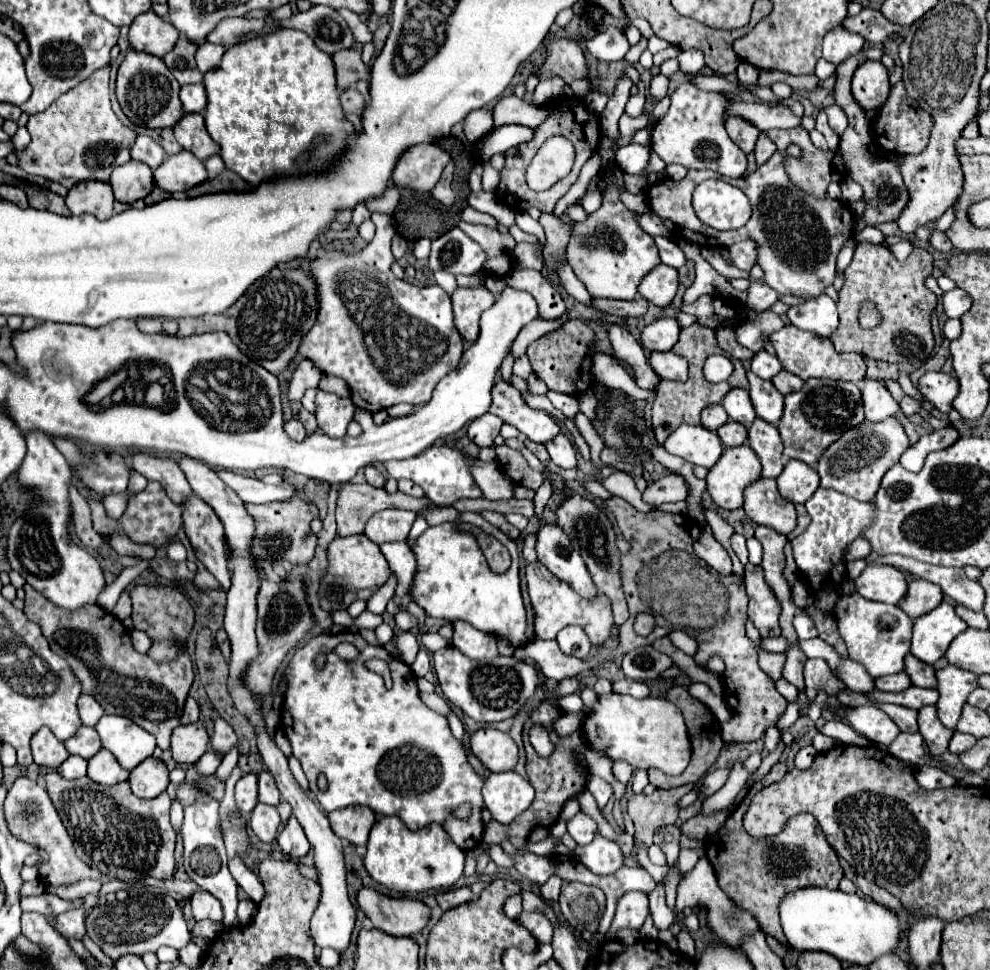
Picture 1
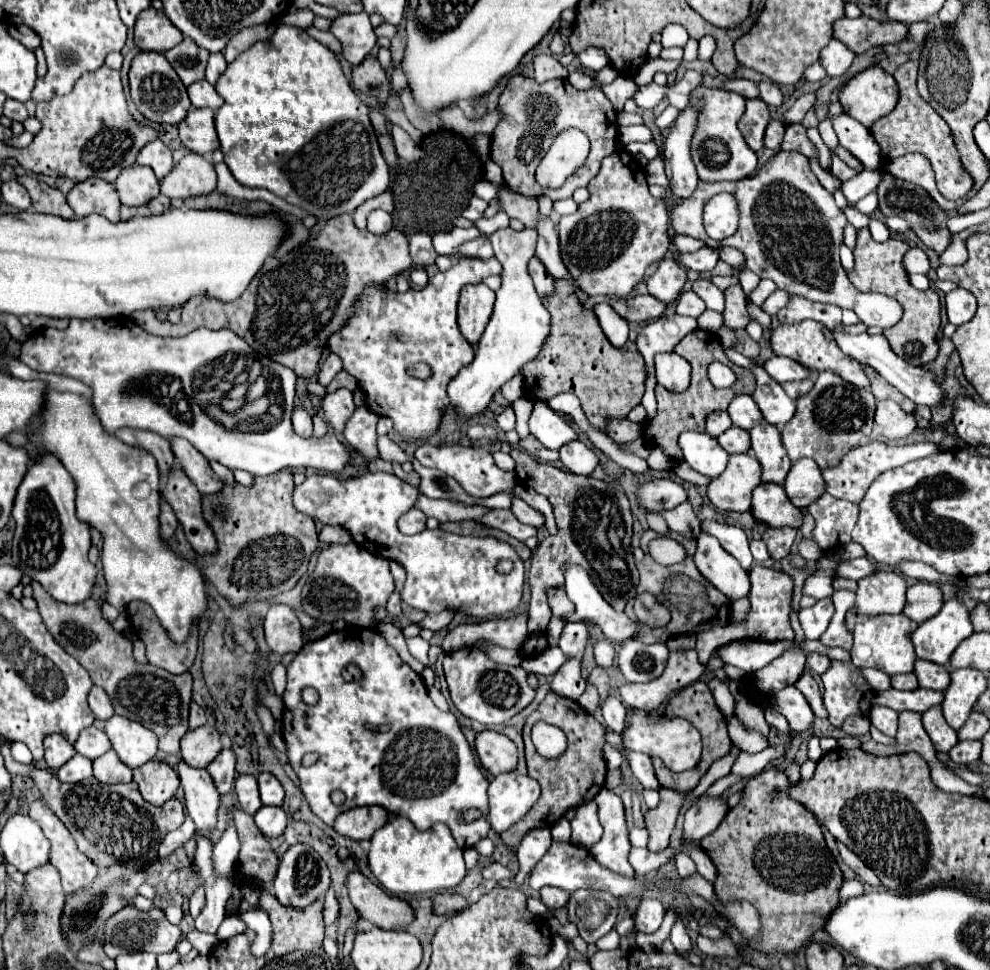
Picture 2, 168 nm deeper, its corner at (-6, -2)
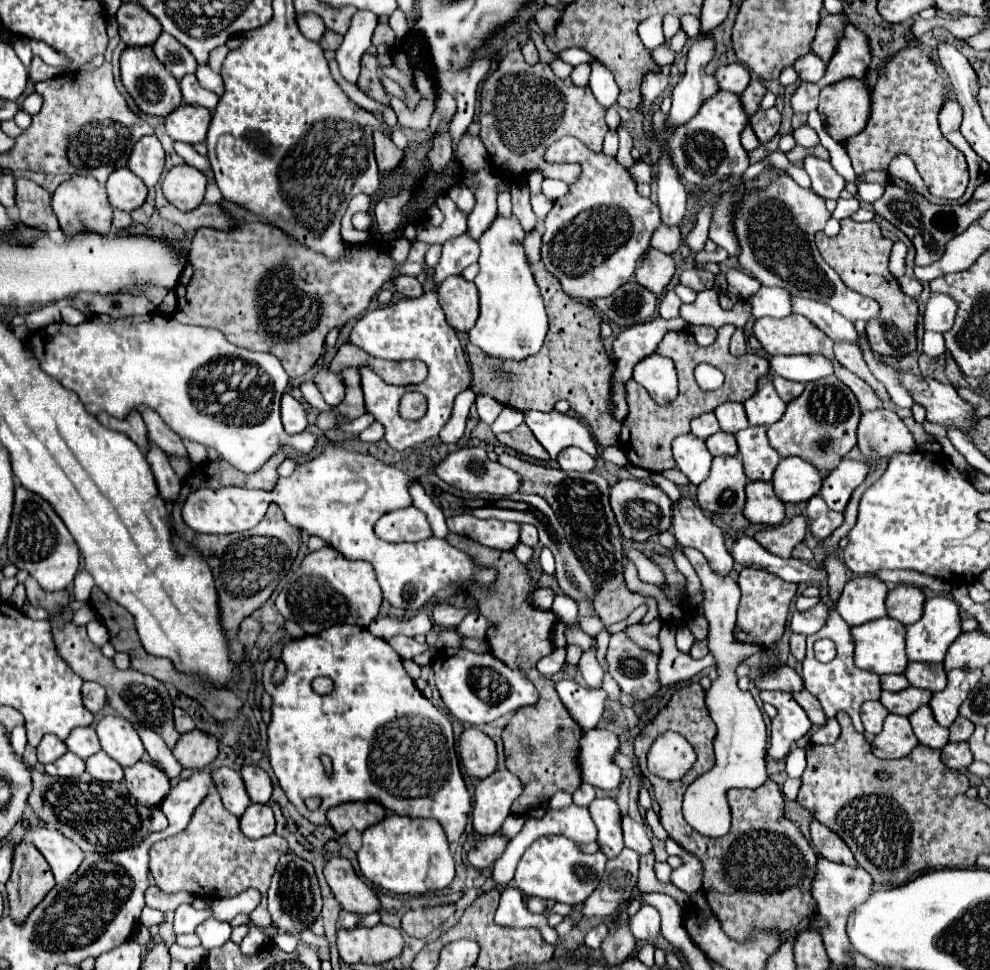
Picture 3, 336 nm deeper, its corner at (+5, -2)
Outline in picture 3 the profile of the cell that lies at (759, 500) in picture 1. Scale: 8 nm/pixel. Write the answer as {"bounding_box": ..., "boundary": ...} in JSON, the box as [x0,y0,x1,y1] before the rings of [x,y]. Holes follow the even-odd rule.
{"bounding_box":[744,482,784,526],"boundary":[[[748,482],[744,516],[754,524],[776,526],[784,520],[784,504],[776,498],[772,482]]]}

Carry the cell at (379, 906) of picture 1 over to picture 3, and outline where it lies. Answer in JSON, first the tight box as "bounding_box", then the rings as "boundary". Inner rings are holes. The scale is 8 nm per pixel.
{"bounding_box":[324,858,380,916],"boundary":[[[346,858],[328,860],[328,866],[324,866],[324,876],[334,898],[346,912],[364,916],[380,910],[374,890],[368,888],[362,878],[356,878],[356,872]]]}

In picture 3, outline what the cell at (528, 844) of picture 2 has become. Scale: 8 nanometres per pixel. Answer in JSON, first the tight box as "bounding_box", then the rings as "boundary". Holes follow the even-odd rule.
{"bounding_box":[496,886,558,944],"boundary":[[[506,886],[502,890],[502,898],[500,898],[500,906],[496,910],[496,918],[498,924],[502,926],[512,926],[512,928],[528,928],[528,926],[536,926],[542,934],[544,940],[550,944],[558,944],[558,936],[556,930],[550,928],[546,924],[546,918],[542,914],[532,914],[526,904],[522,902],[522,894],[520,890]]]}

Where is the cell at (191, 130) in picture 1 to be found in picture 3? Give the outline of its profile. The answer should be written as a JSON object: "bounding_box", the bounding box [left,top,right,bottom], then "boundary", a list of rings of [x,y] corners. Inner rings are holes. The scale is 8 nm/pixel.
{"bounding_box":[166,104,210,146],"boundary":[[[180,104],[178,110],[166,118],[166,134],[172,140],[194,146],[206,140],[208,124],[210,124],[210,110],[204,110],[202,106]]]}

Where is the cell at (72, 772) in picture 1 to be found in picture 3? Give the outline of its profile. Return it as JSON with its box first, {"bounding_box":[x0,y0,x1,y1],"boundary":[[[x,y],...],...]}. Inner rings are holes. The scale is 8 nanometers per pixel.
{"bounding_box":[46,752,84,778],"boundary":[[[66,752],[62,758],[58,758],[56,762],[46,766],[46,772],[50,776],[60,776],[60,778],[72,778],[72,776],[80,776],[84,772],[84,760],[78,758],[72,752]]]}

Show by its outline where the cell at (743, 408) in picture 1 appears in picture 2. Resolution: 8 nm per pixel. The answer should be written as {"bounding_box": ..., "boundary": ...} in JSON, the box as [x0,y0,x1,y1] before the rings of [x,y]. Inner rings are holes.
{"bounding_box":[729,396,763,430],"boundary":[[[735,396],[729,404],[729,416],[733,420],[733,426],[743,428],[743,430],[751,430],[753,426],[757,426],[763,416],[759,406],[755,404],[755,400],[751,396]]]}

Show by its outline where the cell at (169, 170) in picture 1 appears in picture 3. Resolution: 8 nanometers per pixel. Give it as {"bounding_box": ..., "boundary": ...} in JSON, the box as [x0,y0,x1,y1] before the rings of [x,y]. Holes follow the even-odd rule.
{"bounding_box":[162,164,206,210],"boundary":[[[188,164],[174,166],[162,182],[162,192],[166,200],[178,210],[194,210],[204,198],[204,188],[206,176]]]}

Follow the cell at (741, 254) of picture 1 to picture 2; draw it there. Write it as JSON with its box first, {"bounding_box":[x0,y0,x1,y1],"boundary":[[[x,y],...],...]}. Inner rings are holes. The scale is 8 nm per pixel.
{"bounding_box":[719,248,745,266],"boundary":[[[719,248],[719,259],[727,262],[729,266],[743,266],[745,264],[743,254],[735,248]]]}

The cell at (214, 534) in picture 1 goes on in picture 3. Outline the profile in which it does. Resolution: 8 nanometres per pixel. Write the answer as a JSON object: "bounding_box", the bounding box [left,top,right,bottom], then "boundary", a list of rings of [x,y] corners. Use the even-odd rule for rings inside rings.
{"bounding_box":[146,444,182,502],"boundary":[[[150,444],[150,450],[146,454],[146,460],[154,472],[156,484],[158,484],[158,492],[166,502],[176,502],[180,488],[182,488],[182,480],[176,476],[176,472],[170,466],[168,456],[156,446]]]}

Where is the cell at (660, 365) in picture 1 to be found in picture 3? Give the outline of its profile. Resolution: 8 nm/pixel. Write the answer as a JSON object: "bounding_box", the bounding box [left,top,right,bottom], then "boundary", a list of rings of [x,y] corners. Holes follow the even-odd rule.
{"bounding_box":[634,354,678,404],"boundary":[[[650,354],[638,362],[634,370],[634,380],[642,384],[652,400],[658,404],[670,404],[678,396],[678,378],[674,362],[660,354]]]}

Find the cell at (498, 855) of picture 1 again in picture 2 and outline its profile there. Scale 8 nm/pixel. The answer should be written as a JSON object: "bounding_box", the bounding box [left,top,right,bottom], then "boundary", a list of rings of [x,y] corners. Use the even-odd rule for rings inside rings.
{"bounding_box":[551,818,571,842],"boundary":[[[561,818],[561,820],[551,828],[551,834],[553,834],[553,838],[559,840],[559,842],[569,842],[569,840],[571,840],[569,820],[567,820],[567,818]]]}

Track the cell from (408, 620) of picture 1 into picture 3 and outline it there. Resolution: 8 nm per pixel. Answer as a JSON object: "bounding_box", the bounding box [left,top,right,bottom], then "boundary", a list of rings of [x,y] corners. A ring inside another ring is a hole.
{"bounding_box":[430,602,468,628],"boundary":[[[436,602],[436,604],[432,604],[432,610],[430,610],[434,624],[444,626],[444,628],[454,628],[466,614],[468,614],[468,610],[460,610],[448,602]]]}

